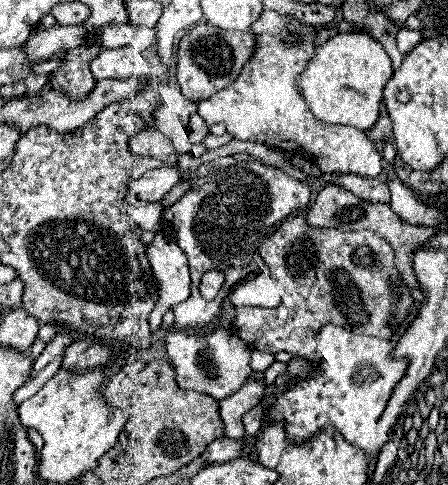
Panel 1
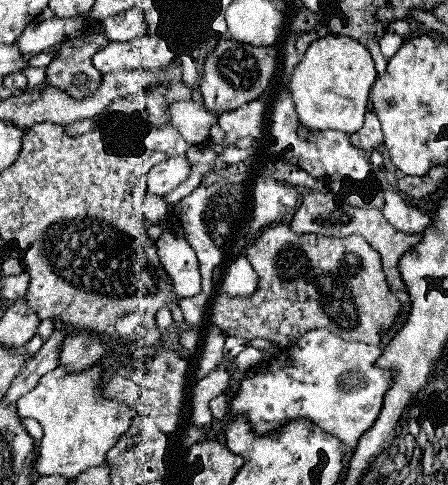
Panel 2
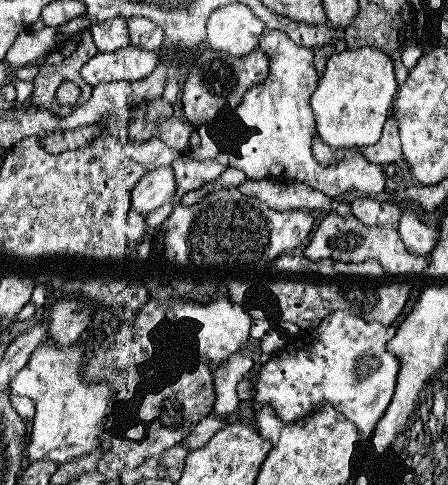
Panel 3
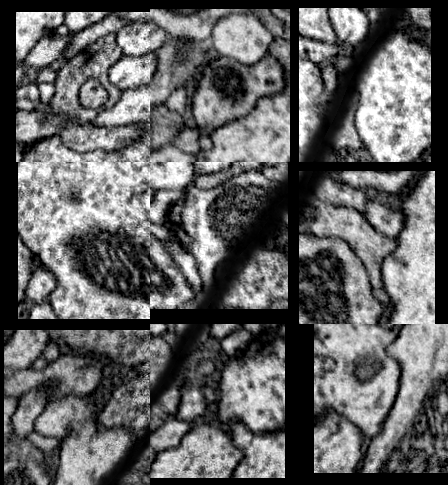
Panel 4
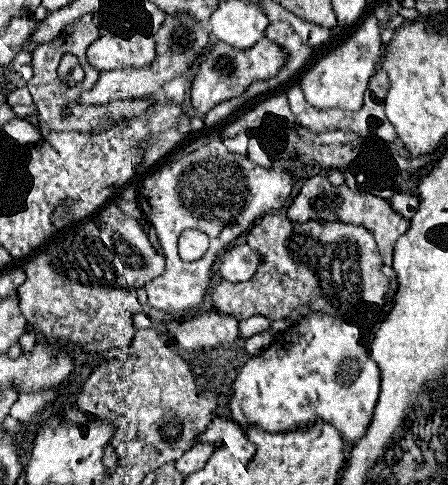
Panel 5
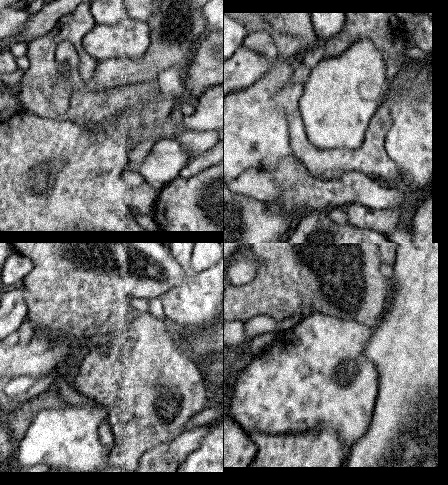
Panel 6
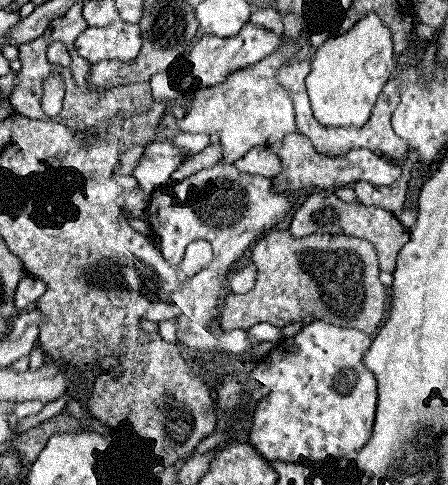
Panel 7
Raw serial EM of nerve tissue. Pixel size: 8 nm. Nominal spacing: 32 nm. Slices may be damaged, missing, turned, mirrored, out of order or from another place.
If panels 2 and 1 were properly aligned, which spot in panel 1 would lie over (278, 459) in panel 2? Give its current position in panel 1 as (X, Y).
(309, 473)

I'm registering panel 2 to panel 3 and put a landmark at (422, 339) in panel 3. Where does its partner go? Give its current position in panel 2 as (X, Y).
(408, 359)

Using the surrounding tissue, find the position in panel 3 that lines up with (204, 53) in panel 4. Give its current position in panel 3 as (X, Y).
(198, 49)

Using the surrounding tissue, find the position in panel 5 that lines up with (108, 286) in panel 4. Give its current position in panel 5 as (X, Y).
(70, 279)

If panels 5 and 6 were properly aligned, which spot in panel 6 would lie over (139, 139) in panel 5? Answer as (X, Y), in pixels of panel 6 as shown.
(133, 126)

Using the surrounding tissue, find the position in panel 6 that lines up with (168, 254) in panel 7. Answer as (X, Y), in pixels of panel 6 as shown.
(176, 250)

